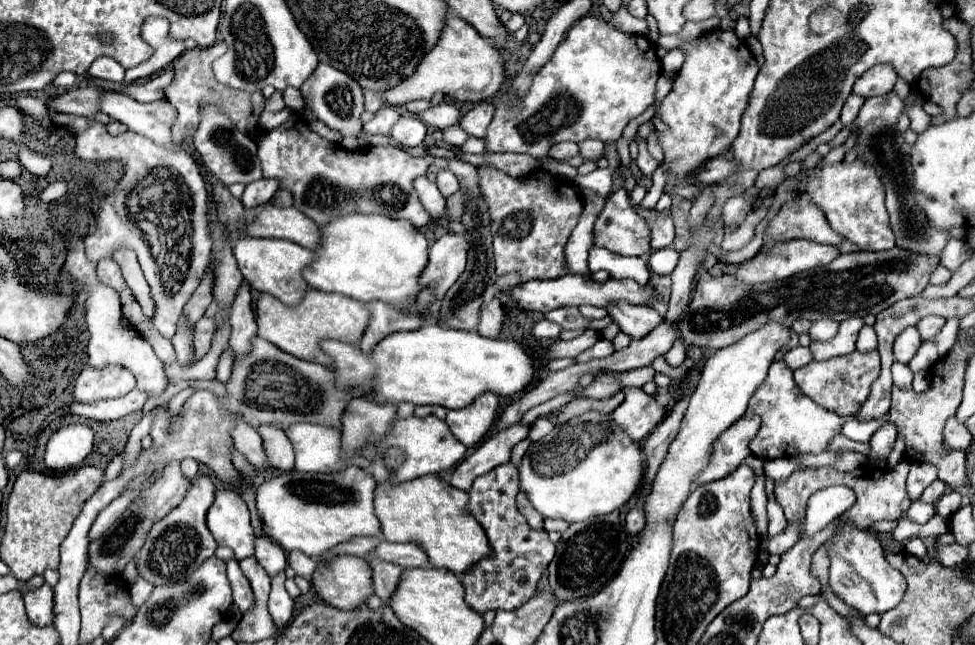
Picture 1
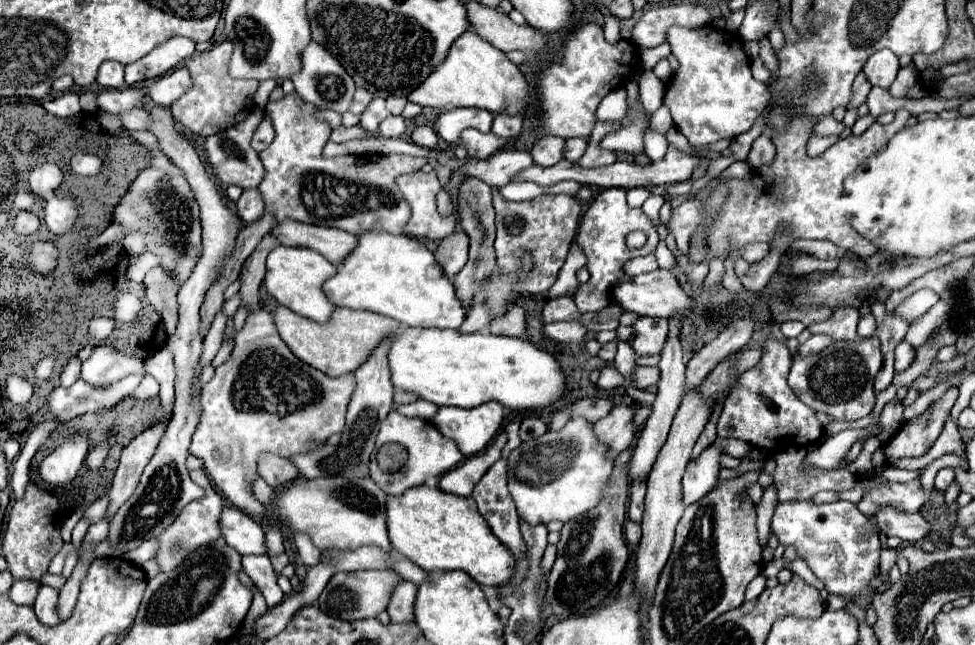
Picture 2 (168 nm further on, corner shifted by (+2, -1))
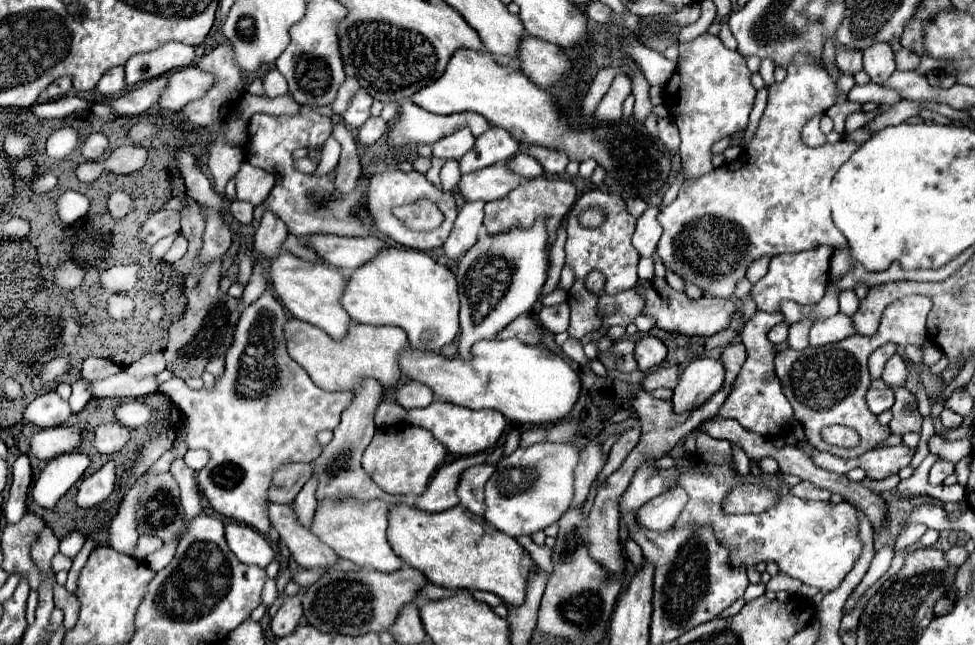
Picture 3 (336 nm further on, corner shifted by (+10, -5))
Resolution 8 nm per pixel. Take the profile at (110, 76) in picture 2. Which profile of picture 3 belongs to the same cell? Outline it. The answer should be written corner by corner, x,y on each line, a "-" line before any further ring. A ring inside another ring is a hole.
114,66
114,68
104,72
104,76
100,78
96,90
100,94
104,94
104,96
112,96
112,94
122,92
124,86
126,86
126,82
124,82
124,66

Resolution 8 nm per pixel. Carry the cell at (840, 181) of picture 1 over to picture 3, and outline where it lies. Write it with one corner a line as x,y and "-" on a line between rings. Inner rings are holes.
796,54
796,58
792,58
788,64
786,80
770,86
768,90
768,106
760,118
760,126
740,158
714,168
710,174
700,176
700,180
684,182
676,200
670,206
660,208
658,214
664,234
656,252
668,258
664,260
666,268
684,280
690,280
698,288
710,290
712,296
718,298
730,298
736,282
744,278
748,264
760,256
802,252
816,246
846,246
846,238
832,222
828,200
836,172
860,148
860,144
854,140
838,140
834,144
810,148
804,146
801,140
802,128
807,121
817,114
825,113
837,102
837,86
830,80
826,68
816,64
816,58
808,54

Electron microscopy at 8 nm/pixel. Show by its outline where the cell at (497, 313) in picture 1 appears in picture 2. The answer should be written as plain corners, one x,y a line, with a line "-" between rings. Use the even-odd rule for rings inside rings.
510,306
510,310
500,316
494,318
490,322
490,332
492,334
502,334
502,336
526,336
526,318
524,318
524,310
520,306

